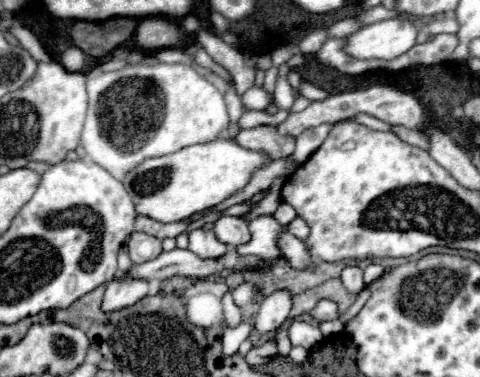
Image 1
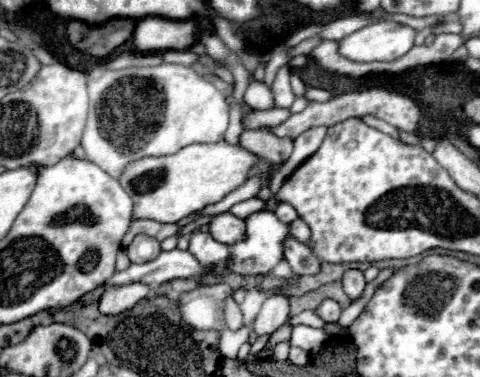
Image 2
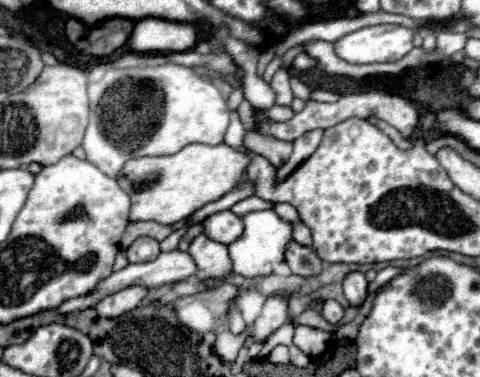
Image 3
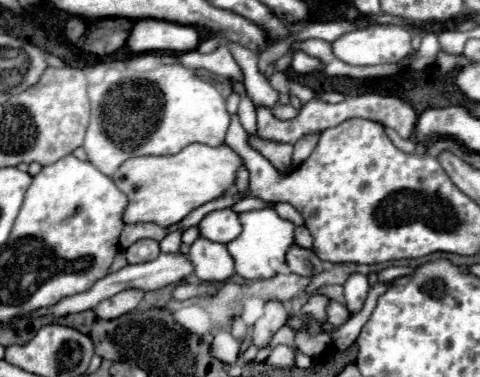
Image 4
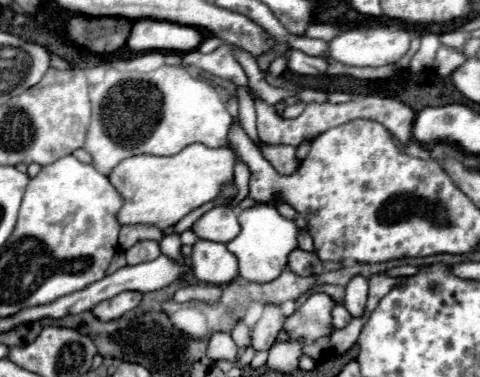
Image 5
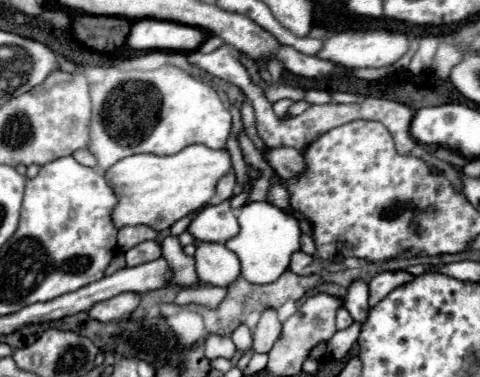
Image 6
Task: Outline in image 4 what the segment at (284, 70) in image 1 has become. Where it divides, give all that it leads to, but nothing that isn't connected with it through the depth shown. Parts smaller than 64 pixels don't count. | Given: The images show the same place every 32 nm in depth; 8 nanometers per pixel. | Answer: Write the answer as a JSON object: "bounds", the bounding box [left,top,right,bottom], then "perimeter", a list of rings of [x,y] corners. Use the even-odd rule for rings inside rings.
{"bounds":[269,72,290,104],"perimeter":[[[276,72],[274,73],[269,82],[271,86],[280,92],[279,104],[289,104],[290,102],[290,89],[289,89],[289,79],[286,75],[286,72]]]}

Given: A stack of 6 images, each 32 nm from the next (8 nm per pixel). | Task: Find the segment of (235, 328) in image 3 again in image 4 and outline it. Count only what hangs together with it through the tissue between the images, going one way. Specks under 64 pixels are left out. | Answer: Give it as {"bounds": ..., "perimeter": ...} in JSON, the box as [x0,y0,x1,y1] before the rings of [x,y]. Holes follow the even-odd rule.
{"bounds":[230,318,248,344],"perimeter":[[[234,318],[230,332],[232,332],[232,336],[234,336],[240,344],[244,344],[244,342],[248,340],[248,326],[242,322],[242,318]]]}

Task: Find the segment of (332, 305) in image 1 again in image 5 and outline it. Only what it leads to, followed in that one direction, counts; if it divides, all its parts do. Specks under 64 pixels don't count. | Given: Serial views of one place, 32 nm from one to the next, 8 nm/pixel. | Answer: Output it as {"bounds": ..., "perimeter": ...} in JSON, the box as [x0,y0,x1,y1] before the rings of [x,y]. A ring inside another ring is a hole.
{"bounds":[332,304,352,328],"perimeter":[[[338,304],[338,306],[332,310],[332,320],[334,320],[334,328],[344,328],[344,326],[348,326],[348,322],[352,320],[352,316],[350,316],[350,312],[348,312],[342,304]]]}

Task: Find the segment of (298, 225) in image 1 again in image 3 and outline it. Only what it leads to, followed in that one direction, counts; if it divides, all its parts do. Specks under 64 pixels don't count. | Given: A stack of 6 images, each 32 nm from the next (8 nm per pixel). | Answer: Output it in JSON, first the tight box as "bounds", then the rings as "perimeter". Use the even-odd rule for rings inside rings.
{"bounds":[294,222,312,246],"perimeter":[[[302,222],[294,224],[294,240],[302,246],[312,246],[312,236],[310,236],[306,224],[302,224]]]}

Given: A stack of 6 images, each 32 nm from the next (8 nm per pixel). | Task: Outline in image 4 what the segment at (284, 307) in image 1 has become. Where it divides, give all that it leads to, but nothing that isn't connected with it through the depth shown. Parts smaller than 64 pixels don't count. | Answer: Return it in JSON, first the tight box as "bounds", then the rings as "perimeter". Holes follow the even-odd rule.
{"bounds":[252,302,288,348],"perimeter":[[[266,302],[262,318],[252,328],[252,344],[264,348],[270,344],[272,336],[286,324],[288,314],[284,312],[280,302]]]}

